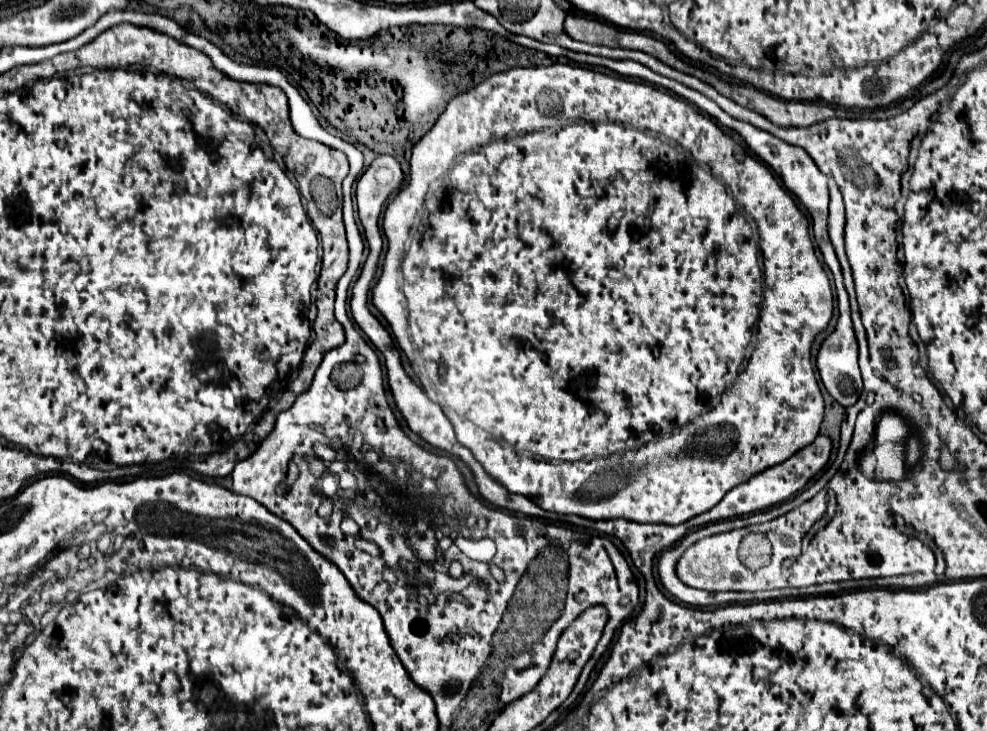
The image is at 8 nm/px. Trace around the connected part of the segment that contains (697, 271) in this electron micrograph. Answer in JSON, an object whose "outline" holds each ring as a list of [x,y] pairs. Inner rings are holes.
{"outline":[[[554,64],[554,66],[540,66],[540,68],[510,68],[510,70],[506,70],[506,72],[500,72],[500,74],[494,74],[494,76],[490,76],[490,78],[486,78],[486,80],[482,80],[482,82],[480,82],[480,84],[478,84],[478,86],[474,86],[474,88],[472,88],[472,90],[468,90],[468,92],[462,92],[462,94],[458,94],[458,96],[454,96],[454,98],[452,98],[452,100],[450,100],[450,102],[448,102],[448,106],[446,106],[446,110],[444,110],[444,112],[442,112],[442,116],[440,116],[440,118],[438,118],[438,122],[436,122],[436,124],[434,124],[434,128],[432,128],[432,130],[430,130],[430,132],[428,132],[428,134],[426,134],[426,136],[424,136],[424,138],[422,138],[422,140],[420,140],[420,142],[418,142],[418,144],[416,144],[416,146],[414,146],[414,148],[412,148],[412,158],[410,158],[410,178],[408,178],[408,182],[406,182],[406,186],[404,186],[404,188],[400,188],[400,192],[398,192],[398,194],[396,194],[396,198],[394,198],[394,200],[392,200],[392,202],[389,202],[389,204],[388,204],[388,206],[387,206],[387,208],[386,208],[386,210],[385,210],[385,215],[384,215],[384,224],[382,224],[382,226],[384,226],[384,234],[386,234],[386,238],[388,238],[388,250],[386,250],[386,258],[384,258],[384,264],[382,264],[382,274],[380,274],[380,278],[378,278],[378,282],[376,282],[376,286],[374,286],[374,288],[372,288],[372,304],[374,304],[374,306],[376,306],[376,310],[378,310],[378,312],[380,312],[380,314],[382,314],[382,316],[384,316],[384,318],[386,318],[386,322],[388,322],[388,326],[390,326],[390,330],[392,330],[392,334],[394,334],[394,338],[396,338],[396,342],[398,342],[398,346],[400,346],[400,348],[401,348],[401,349],[400,349],[400,350],[401,350],[401,351],[402,351],[402,352],[404,352],[404,354],[405,354],[405,355],[406,355],[406,358],[407,358],[407,360],[408,360],[408,361],[409,361],[409,363],[410,363],[410,365],[411,365],[411,366],[412,366],[412,368],[413,368],[413,371],[414,371],[414,373],[416,373],[416,374],[415,374],[415,376],[416,376],[416,377],[417,377],[417,378],[418,378],[418,380],[419,380],[419,382],[420,382],[420,384],[421,384],[421,387],[422,387],[422,389],[423,389],[423,390],[424,390],[424,392],[425,392],[425,393],[426,393],[426,394],[427,394],[427,396],[428,396],[428,397],[429,397],[429,398],[430,398],[430,400],[432,400],[432,401],[433,401],[433,402],[437,402],[437,403],[438,403],[438,405],[439,405],[439,406],[440,406],[440,407],[441,407],[441,408],[442,408],[442,410],[444,410],[444,414],[446,414],[446,416],[448,416],[448,420],[450,420],[450,422],[452,422],[452,424],[454,424],[454,432],[456,432],[456,438],[458,438],[458,442],[460,442],[460,444],[462,444],[462,446],[466,446],[466,448],[468,448],[468,450],[470,450],[470,452],[472,452],[472,454],[474,454],[474,458],[476,458],[476,460],[478,460],[478,462],[480,462],[480,464],[482,464],[482,466],[484,466],[484,470],[486,470],[486,472],[488,472],[488,476],[490,476],[490,478],[494,478],[494,480],[496,480],[496,482],[498,482],[498,484],[500,484],[500,486],[504,486],[504,488],[506,488],[506,490],[508,490],[508,492],[512,492],[512,494],[522,494],[522,496],[526,496],[526,498],[530,498],[530,500],[532,500],[532,502],[534,502],[534,504],[538,504],[538,506],[540,506],[540,508],[544,508],[544,510],[548,510],[548,512],[556,512],[556,514],[574,514],[574,516],[582,516],[582,518],[588,518],[588,520],[612,520],[612,518],[626,518],[626,520],[632,520],[632,522],[650,522],[650,524],[682,524],[682,522],[686,522],[686,520],[690,520],[690,518],[692,518],[692,516],[698,516],[698,514],[702,514],[702,512],[708,512],[708,510],[710,510],[710,508],[714,508],[714,506],[716,506],[716,504],[718,504],[718,502],[720,502],[720,500],[722,500],[722,498],[724,498],[724,496],[726,496],[726,494],[728,494],[728,492],[730,492],[730,490],[732,490],[732,488],[736,488],[736,486],[740,486],[740,484],[742,484],[742,482],[748,482],[748,480],[750,480],[750,478],[752,478],[752,476],[756,476],[756,474],[760,474],[760,472],[764,472],[764,470],[766,470],[766,468],[770,468],[770,466],[774,466],[774,464],[780,464],[780,462],[784,462],[784,460],[788,460],[788,458],[790,458],[790,456],[792,456],[792,454],[796,454],[796,452],[798,452],[798,450],[802,450],[802,448],[804,448],[804,446],[808,446],[808,444],[812,444],[812,442],[814,442],[814,438],[816,438],[816,436],[818,436],[818,432],[820,432],[820,424],[822,424],[822,418],[824,418],[824,400],[822,400],[822,394],[820,394],[820,388],[818,388],[818,382],[816,382],[816,374],[814,374],[814,366],[812,366],[812,362],[810,362],[810,352],[812,352],[812,342],[814,342],[814,338],[816,338],[816,336],[818,336],[818,334],[820,334],[820,332],[822,332],[822,330],[824,330],[824,328],[826,328],[826,326],[828,326],[828,322],[830,322],[830,318],[832,318],[832,310],[834,310],[834,306],[832,306],[832,302],[834,302],[834,300],[832,300],[832,290],[830,290],[830,282],[828,282],[828,276],[826,276],[826,272],[824,272],[824,268],[822,268],[822,264],[820,264],[820,262],[818,262],[818,258],[816,258],[816,254],[814,254],[814,246],[812,246],[812,238],[810,238],[810,224],[808,224],[808,218],[806,218],[806,216],[804,216],[804,214],[802,214],[802,212],[800,212],[800,210],[798,210],[798,206],[796,206],[796,202],[794,202],[794,200],[792,200],[792,198],[790,198],[790,192],[786,192],[786,190],[784,190],[784,188],[782,188],[782,186],[780,186],[780,184],[778,184],[778,180],[776,180],[776,178],[774,178],[774,176],[772,176],[772,172],[770,172],[770,170],[768,170],[768,168],[766,168],[766,166],[764,166],[764,162],[760,162],[760,160],[758,160],[758,158],[756,158],[756,156],[752,156],[752,154],[748,154],[748,152],[746,152],[746,150],[744,150],[744,146],[740,146],[740,144],[738,144],[738,142],[736,142],[736,140],[734,140],[734,138],[730,138],[730,136],[728,136],[728,134],[724,134],[724,132],[722,132],[722,130],[720,130],[720,126],[718,126],[718,124],[714,124],[714,122],[712,122],[712,118],[710,118],[710,116],[706,116],[706,114],[702,114],[702,112],[698,112],[698,110],[696,110],[696,108],[694,108],[694,106],[692,106],[692,104],[688,104],[688,102],[684,102],[684,100],[680,100],[680,98],[678,98],[678,96],[672,96],[672,94],[670,94],[670,92],[664,92],[664,90],[658,90],[658,88],[654,88],[654,86],[650,86],[650,84],[646,84],[646,82],[636,82],[636,80],[624,80],[624,78],[620,78],[620,76],[610,76],[610,74],[604,74],[604,72],[594,72],[594,70],[588,70],[588,68],[578,68],[578,66],[568,66],[568,64]],[[586,120],[618,120],[618,122],[626,122],[626,124],[618,124],[618,122],[586,122]],[[744,214],[750,214],[750,216],[752,216],[752,218],[754,218],[754,222],[756,222],[756,226],[758,226],[758,240],[756,240],[756,236],[754,236],[754,232],[752,232],[752,228],[750,228],[750,224],[748,224],[748,220],[746,220],[746,216],[744,216]],[[758,246],[760,246],[760,252],[762,252],[762,258],[764,258],[764,296],[762,296],[762,284],[760,284],[760,274],[758,274]],[[756,324],[758,324],[758,332],[756,332],[756,336],[754,336],[754,338],[756,338],[756,344],[754,344],[754,348],[752,348],[752,350],[750,350],[750,352],[748,352],[748,354],[746,354],[746,346],[748,346],[748,342],[750,342],[750,332],[752,332],[752,326],[756,326]],[[656,440],[658,440],[658,442],[660,442],[660,452],[658,452],[658,448],[656,448],[656,452],[654,452],[654,448],[650,448],[650,450],[648,450],[648,452],[646,452],[646,450],[644,450],[644,452],[642,452],[642,454],[638,454],[638,452],[640,452],[640,450],[642,450],[642,448],[644,448],[644,446],[646,446],[646,444],[648,444],[648,442],[656,442]]]}

